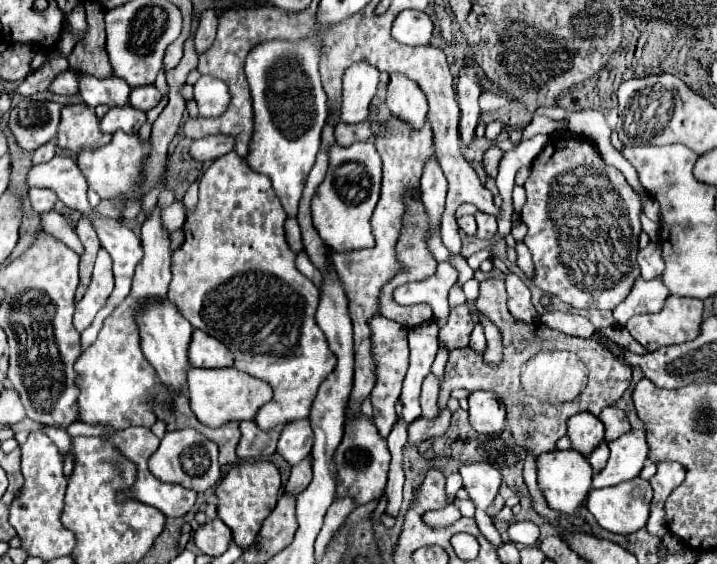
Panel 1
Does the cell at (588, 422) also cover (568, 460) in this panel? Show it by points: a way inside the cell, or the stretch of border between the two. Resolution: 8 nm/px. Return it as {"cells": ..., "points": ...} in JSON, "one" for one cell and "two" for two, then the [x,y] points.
{"cells":"two","points":[[572,449],[575,450],[577,453],[583,454],[588,459]]}

